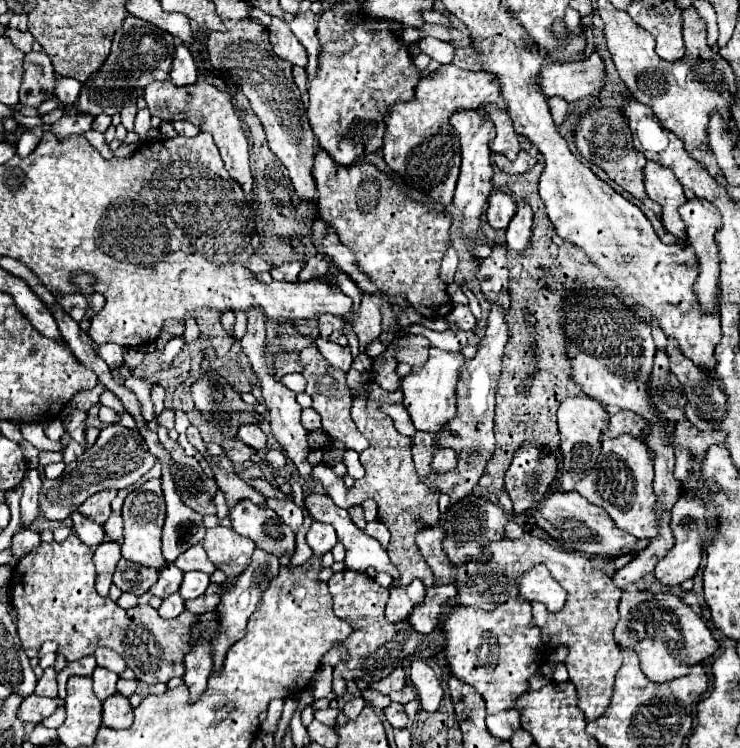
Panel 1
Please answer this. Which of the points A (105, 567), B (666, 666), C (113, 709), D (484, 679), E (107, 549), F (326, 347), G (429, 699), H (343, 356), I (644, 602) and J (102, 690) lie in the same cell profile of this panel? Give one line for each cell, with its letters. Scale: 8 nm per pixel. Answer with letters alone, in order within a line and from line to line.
A E
B I
C
D
F H
G
J

